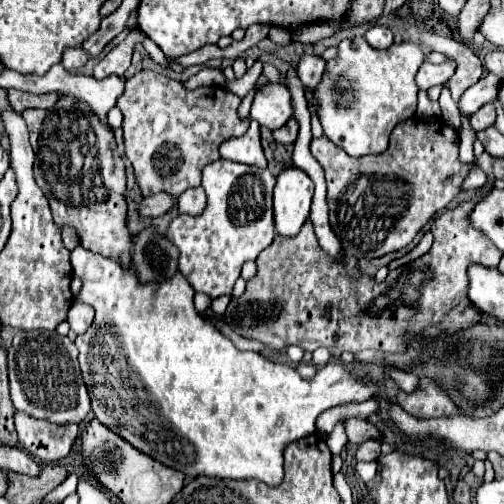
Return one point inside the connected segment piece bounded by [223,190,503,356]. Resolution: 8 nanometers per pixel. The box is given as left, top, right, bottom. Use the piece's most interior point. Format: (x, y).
(302, 296)

